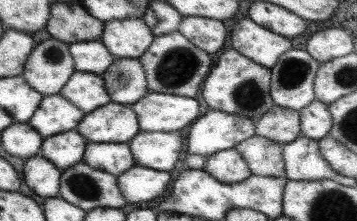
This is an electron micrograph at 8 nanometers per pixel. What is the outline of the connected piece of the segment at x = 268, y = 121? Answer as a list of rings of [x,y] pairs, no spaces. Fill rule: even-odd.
[[[272,104],[255,123],[255,135],[279,144],[294,141],[299,134],[299,113]]]

